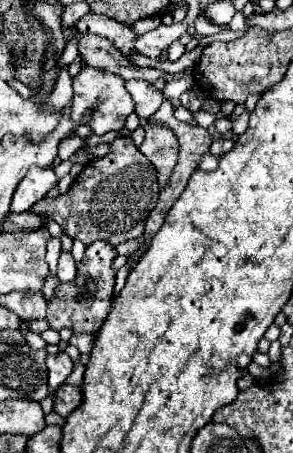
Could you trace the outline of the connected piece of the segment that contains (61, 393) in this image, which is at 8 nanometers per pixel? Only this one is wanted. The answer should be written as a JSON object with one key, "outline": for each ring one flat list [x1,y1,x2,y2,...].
{"outline":[[61,385,55,393,55,407,53,411,59,413,61,417,71,415,71,411,75,411,81,403,81,387,73,387,73,385]]}

